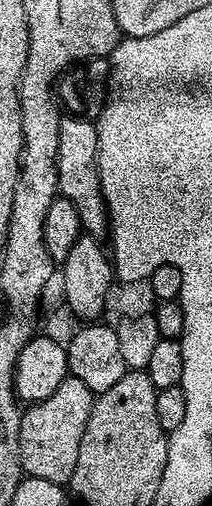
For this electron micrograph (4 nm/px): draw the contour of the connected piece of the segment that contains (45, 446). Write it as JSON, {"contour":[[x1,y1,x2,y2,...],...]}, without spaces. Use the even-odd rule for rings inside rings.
{"contour":[[67,377,62,384,58,384,58,392,54,392,54,396,48,396,42,402,36,402,29,405,20,416,20,431,18,432,18,448,20,449,20,469,29,478,37,478,38,480,50,480,51,482,59,482,61,484,71,483,72,473,74,472,74,464,78,464,78,447,82,445,82,432,86,428,86,420,90,420,90,412,92,411,92,403,94,395,90,388,86,388,86,384,82,384,82,380,74,377]]}

